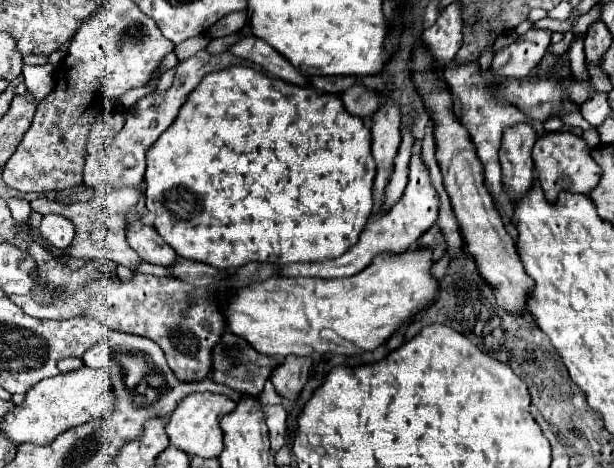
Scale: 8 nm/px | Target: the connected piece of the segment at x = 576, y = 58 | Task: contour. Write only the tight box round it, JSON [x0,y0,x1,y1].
[567,33,587,81]

